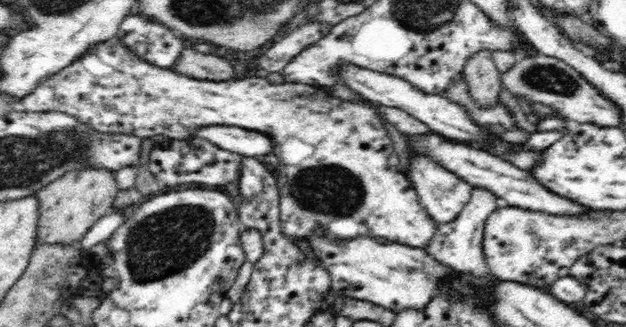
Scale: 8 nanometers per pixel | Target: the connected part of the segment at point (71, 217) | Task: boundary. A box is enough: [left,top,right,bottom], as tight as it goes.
[35,168,118,246]

